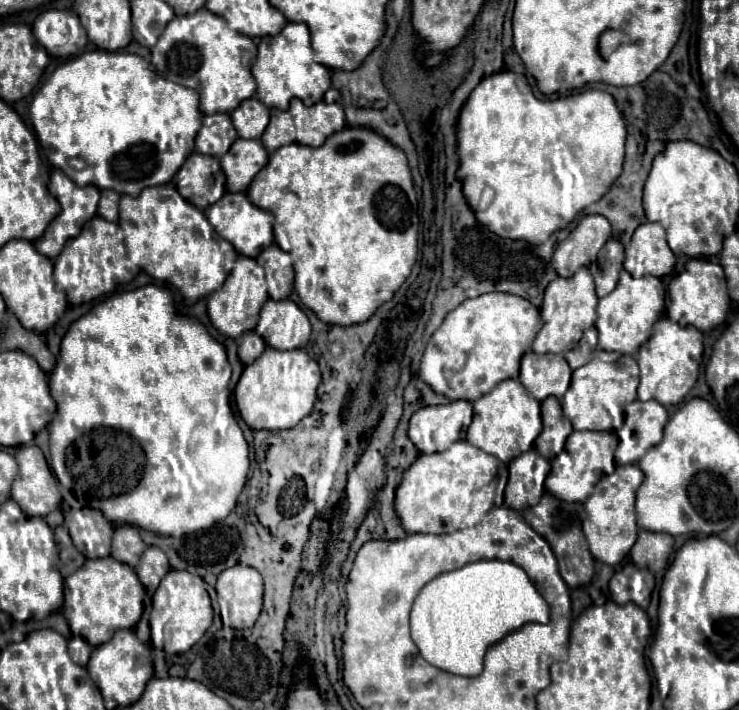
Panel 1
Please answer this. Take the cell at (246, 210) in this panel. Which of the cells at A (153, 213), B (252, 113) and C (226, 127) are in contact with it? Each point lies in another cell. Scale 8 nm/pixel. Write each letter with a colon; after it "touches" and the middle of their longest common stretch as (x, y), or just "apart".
A: touches (217, 234)
B: apart
C: apart

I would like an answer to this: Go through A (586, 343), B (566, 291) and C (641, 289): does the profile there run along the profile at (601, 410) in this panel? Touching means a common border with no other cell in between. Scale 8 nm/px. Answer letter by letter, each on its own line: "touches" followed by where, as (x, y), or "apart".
A: touches (587, 362)
B: apart
C: touches (616, 352)

